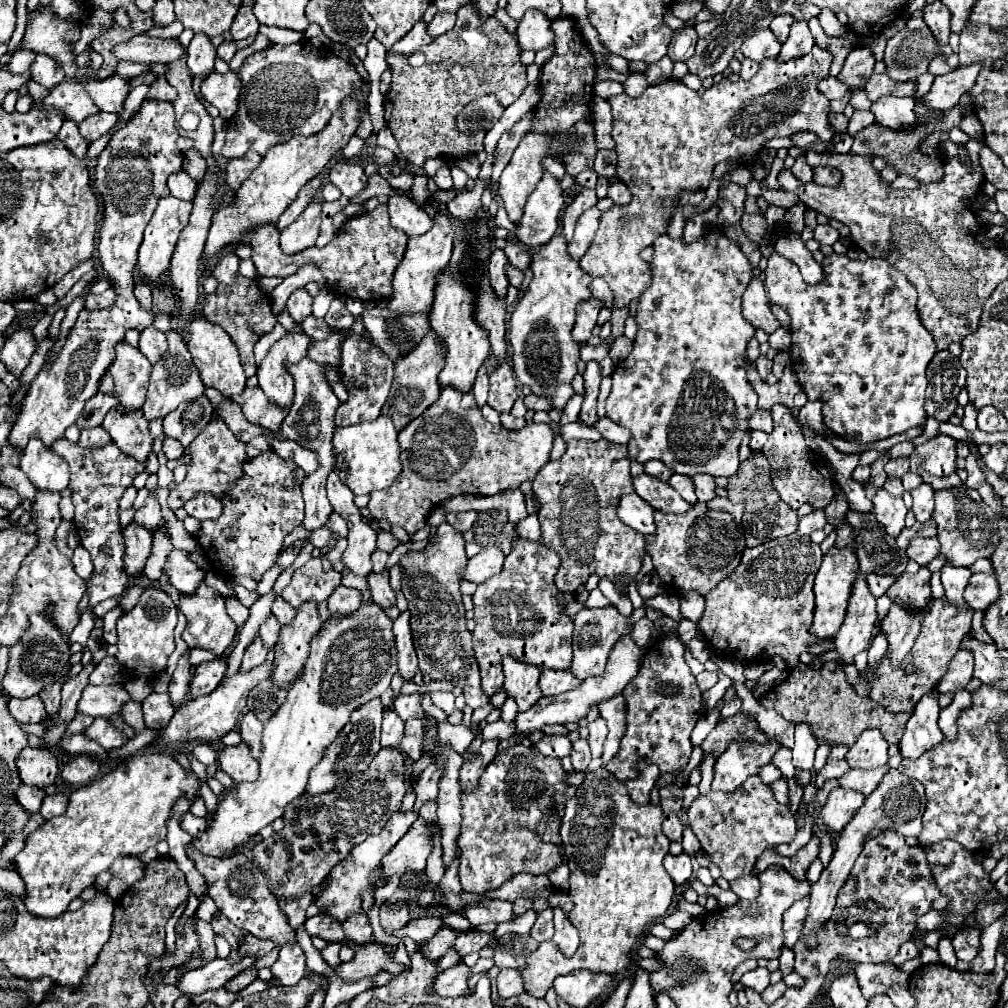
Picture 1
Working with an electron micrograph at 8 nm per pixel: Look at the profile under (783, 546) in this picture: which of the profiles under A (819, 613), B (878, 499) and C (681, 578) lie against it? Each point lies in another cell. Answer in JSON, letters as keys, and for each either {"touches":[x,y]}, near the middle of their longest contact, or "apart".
{"A":{"touches":[814,602]},"B":"apart","C":{"touches":[730,574]}}

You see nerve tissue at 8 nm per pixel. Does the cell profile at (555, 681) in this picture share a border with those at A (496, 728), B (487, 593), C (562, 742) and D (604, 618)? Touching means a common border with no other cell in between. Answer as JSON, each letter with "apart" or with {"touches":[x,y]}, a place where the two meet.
{"A":"apart","B":{"touches":[556,669]},"C":"apart","D":{"touches":[575,675]}}

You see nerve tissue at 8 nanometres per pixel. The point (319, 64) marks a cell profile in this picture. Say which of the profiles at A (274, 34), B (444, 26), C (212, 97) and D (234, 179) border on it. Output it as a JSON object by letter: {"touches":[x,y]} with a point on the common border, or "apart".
{"A":{"touches":[287,44]},"B":"apart","C":{"touches":[238,95]},"D":{"touches":[244,154]}}

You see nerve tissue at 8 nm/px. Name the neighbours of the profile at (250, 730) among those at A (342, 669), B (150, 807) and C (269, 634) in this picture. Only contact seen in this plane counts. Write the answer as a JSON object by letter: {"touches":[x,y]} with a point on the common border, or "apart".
{"A":{"touches":[261,741]},"B":"apart","C":"apart"}

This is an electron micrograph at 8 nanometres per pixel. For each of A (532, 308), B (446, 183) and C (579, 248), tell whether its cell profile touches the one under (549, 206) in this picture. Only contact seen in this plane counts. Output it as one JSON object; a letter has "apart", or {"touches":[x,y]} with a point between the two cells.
{"A":{"touches":[546,243]},"B":"apart","C":"apart"}

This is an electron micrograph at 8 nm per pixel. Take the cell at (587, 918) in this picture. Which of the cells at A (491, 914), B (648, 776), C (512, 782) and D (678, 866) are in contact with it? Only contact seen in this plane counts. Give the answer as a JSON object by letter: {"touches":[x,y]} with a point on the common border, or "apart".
{"A":"apart","B":{"touches":[631,797]},"C":{"touches":[566,801]},"D":{"touches":[666,870]}}

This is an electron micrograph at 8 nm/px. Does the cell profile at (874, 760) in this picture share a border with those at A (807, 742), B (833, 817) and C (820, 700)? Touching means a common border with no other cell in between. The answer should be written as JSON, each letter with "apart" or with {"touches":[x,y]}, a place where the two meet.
{"A":"apart","B":"apart","C":{"touches":[875,730]}}

